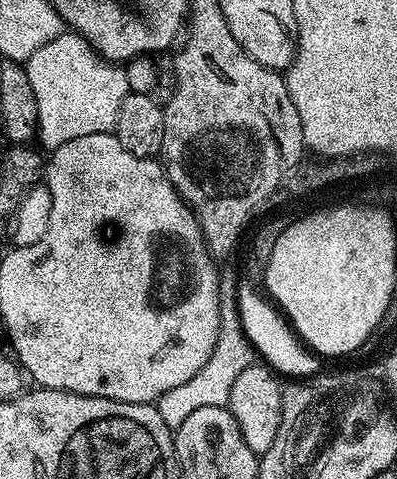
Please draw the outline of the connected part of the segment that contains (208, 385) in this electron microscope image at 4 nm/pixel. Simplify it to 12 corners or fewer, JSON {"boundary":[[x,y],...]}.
{"boundary":[[221,287],[213,355],[155,405],[179,427],[199,408],[228,407],[255,351],[234,287]]}

